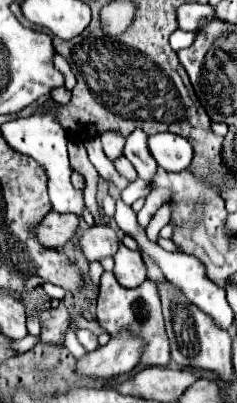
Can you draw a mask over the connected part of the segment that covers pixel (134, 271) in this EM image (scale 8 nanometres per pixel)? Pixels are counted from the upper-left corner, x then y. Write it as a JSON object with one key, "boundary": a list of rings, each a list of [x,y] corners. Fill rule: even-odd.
{"boundary":[[[120,244],[114,262],[114,276],[122,286],[136,288],[146,280],[146,266],[138,250],[130,250],[124,244]]]}

